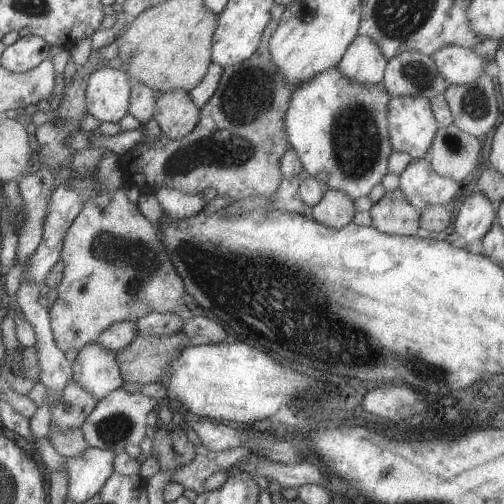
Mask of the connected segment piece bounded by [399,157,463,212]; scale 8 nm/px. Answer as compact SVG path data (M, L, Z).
M428 157L413 158L400 175L399 188L420 212L428 205L451 205L462 187L452 177L439 175Z

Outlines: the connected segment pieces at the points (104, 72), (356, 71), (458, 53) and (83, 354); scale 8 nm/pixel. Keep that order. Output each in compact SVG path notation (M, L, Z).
M105 66L89 78L87 88L89 113L100 122L119 122L128 112L130 77L123 69Z
M358 34L346 49L339 67L348 78L373 85L383 82L387 61L370 37Z
M444 45L431 55L448 86L475 81L486 75L488 61L481 59L473 50L460 45Z
M88 343L73 362L73 379L99 400L122 387L123 373L117 354L100 343Z

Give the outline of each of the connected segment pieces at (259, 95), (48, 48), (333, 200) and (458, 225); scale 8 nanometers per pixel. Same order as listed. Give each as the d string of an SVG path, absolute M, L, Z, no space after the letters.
M271 18L263 32L262 56L250 58L236 65L223 68L218 88L210 100L201 108L198 124L192 132L179 139L171 139L164 133L145 137L120 157L123 182L126 186L137 186L143 193L151 193L156 187L166 185L187 193L202 192L205 188L215 188L220 196L233 198L234 201L259 197L263 194L272 196L282 182L281 158L289 149L289 140L284 126L293 88L281 76L273 58L268 56L268 40L272 38L279 20Z
M29 34L7 47L1 61L9 71L27 73L44 61L52 60L53 48L44 37Z
M325 187L321 200L312 207L313 218L333 229L341 229L353 220L354 201L341 190Z
M480 190L466 197L454 220L455 232L464 238L466 244L483 238L496 224L495 204Z

